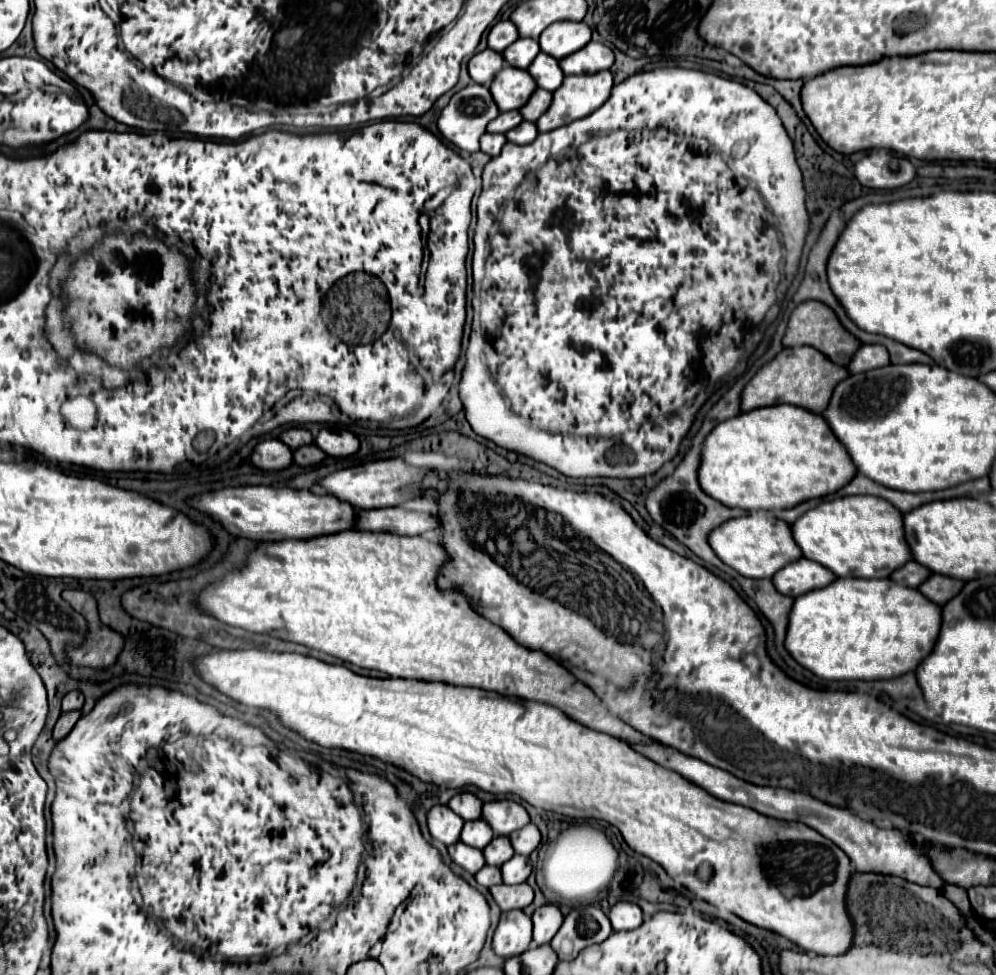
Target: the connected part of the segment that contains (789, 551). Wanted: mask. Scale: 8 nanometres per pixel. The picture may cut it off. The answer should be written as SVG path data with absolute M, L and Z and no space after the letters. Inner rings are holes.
M764 512L738 516L716 526L708 534L708 544L726 566L746 578L772 578L790 560L798 560L802 556L798 546L794 546L794 538L790 538L790 526Z

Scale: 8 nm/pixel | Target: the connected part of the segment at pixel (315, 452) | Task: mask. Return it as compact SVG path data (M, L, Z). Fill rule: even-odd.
M308 444L308 446L300 446L298 450L294 450L294 462L300 466L310 466L310 464L318 464L326 454L316 446L316 444Z

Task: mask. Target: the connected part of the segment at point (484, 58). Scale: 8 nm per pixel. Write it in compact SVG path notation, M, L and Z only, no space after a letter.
M486 48L484 52L478 52L470 58L468 62L468 72L472 76L472 80L476 84L482 84L482 86L490 86L490 82L494 80L494 76L502 70L504 66L504 58L502 54Z

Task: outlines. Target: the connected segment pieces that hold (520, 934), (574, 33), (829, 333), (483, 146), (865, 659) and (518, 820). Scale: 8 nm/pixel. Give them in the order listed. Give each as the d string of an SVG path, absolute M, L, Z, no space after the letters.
M522 910L502 912L500 924L492 938L492 950L500 958L522 954L532 942L532 920Z
M558 21L550 25L550 30L542 34L542 52L562 60L590 42L590 26L581 22Z
M806 300L806 302L800 302L794 308L794 312L790 314L782 344L784 346L812 346L812 348L820 350L834 364L846 366L850 362L854 350L860 346L860 340L856 340L850 332L846 332L842 328L842 324L838 322L836 314L826 304L814 302L814 300Z
M486 132L480 138L480 150L484 154L488 154L488 156L498 156L504 144L506 144L506 136L502 136L502 134L490 134L490 132Z
M836 578L824 588L810 590L794 598L784 648L806 670L824 680L882 680L902 676L918 666L930 654L940 630L942 608L924 598L916 588L898 586L898 582Z
M494 800L484 804L482 818L494 830L494 836L510 836L530 824L528 812L514 800Z

